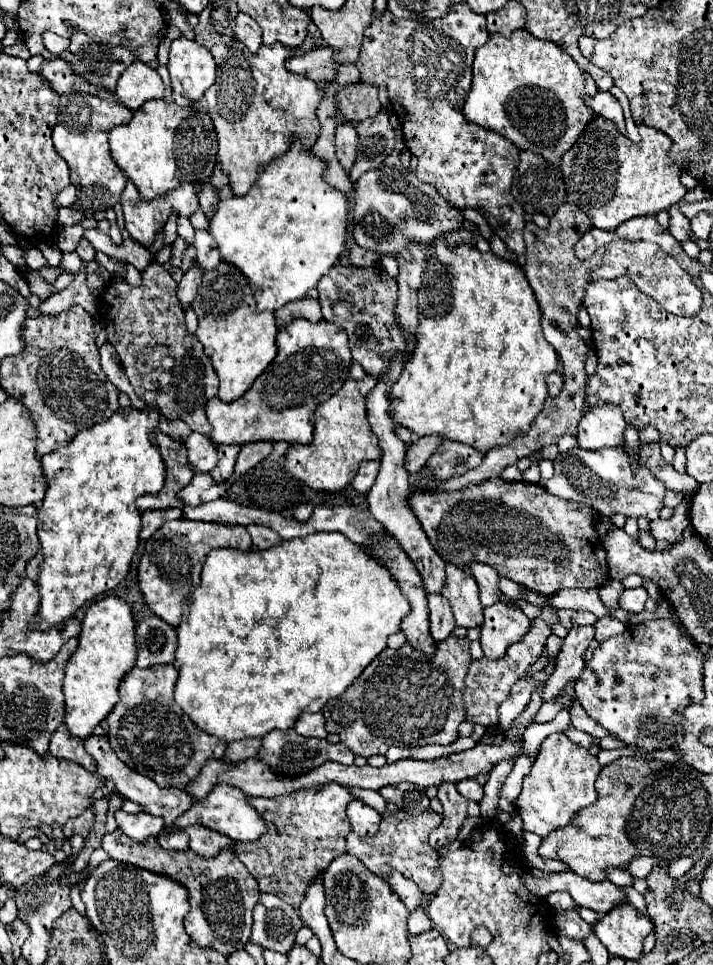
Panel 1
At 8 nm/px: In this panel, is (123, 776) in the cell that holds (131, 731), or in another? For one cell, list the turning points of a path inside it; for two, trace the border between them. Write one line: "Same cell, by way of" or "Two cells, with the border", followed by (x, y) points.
Two cells, with the border (107, 735), (112, 750), (132, 770), (150, 778), (151, 781), (156, 782), (162, 788), (182, 788)

